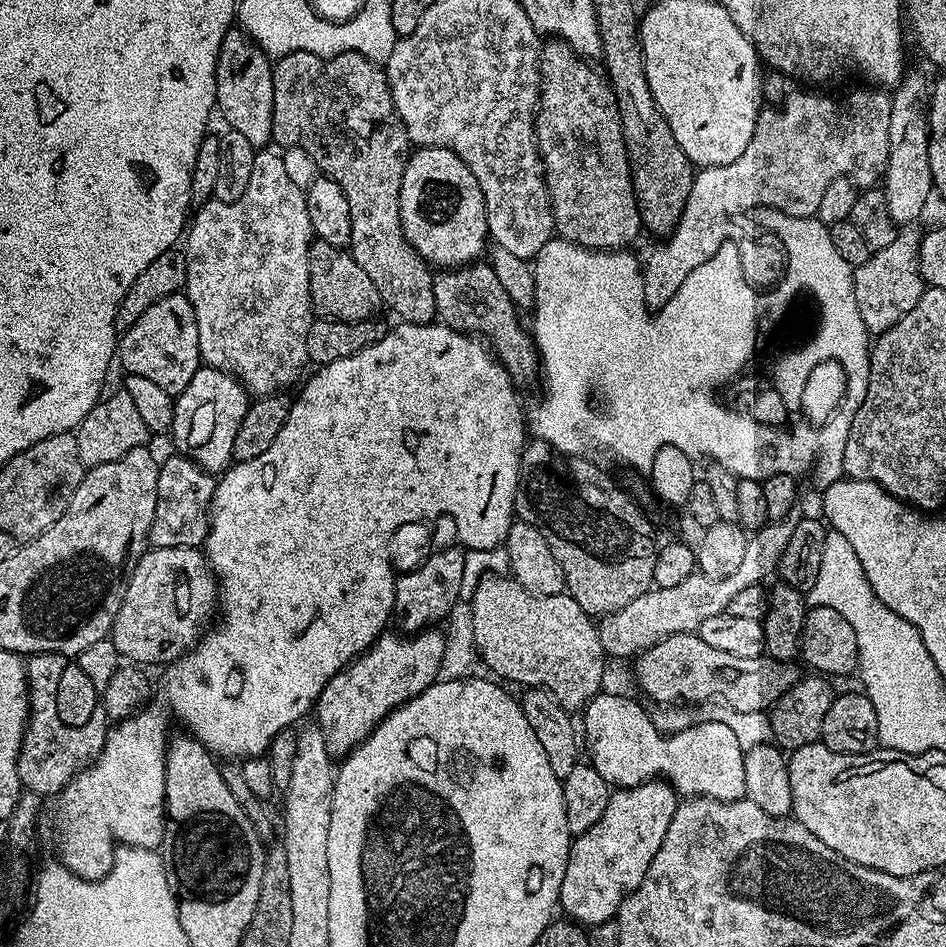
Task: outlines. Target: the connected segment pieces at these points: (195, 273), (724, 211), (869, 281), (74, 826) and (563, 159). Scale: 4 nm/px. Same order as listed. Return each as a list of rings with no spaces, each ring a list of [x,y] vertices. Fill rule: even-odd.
[[[260,150],[252,157],[252,165],[248,171],[246,190],[242,190],[242,198],[227,204],[218,199],[211,199],[197,207],[186,228],[186,239],[182,251],[186,258],[186,295],[190,306],[194,306],[194,318],[198,322],[198,346],[200,359],[207,367],[229,372],[244,386],[244,391],[253,397],[274,396],[283,393],[296,379],[299,381],[305,375],[304,367],[309,367],[310,361],[306,354],[306,330],[310,330],[314,313],[310,298],[310,258],[308,251],[314,237],[310,226],[310,214],[306,214],[305,189],[294,186],[286,175],[286,166],[282,166],[282,155],[272,153],[272,150]]]
[[[864,86],[868,88],[856,88],[853,92],[848,92],[845,96],[819,96],[816,92],[794,92],[789,91],[779,106],[768,106],[761,111],[759,118],[756,120],[756,129],[754,130],[754,138],[750,138],[750,146],[746,146],[746,150],[742,150],[739,158],[734,158],[734,162],[730,162],[726,166],[710,166],[709,168],[699,169],[693,175],[692,185],[690,186],[690,194],[688,195],[688,215],[690,218],[681,220],[672,227],[671,232],[667,233],[665,244],[660,244],[648,256],[648,261],[643,261],[643,273],[645,282],[645,300],[652,310],[660,309],[666,306],[666,302],[670,302],[678,289],[682,286],[682,282],[686,282],[686,278],[698,266],[702,266],[702,262],[706,262],[712,257],[714,251],[714,243],[712,244],[712,223],[720,220],[723,216],[736,216],[739,212],[748,212],[751,208],[764,208],[763,210],[773,210],[785,212],[788,216],[816,216],[818,210],[818,202],[822,202],[822,193],[826,191],[826,186],[830,186],[832,180],[837,180],[840,176],[851,177],[857,185],[872,186],[883,177],[884,167],[888,161],[888,143],[889,143],[889,121],[891,110],[891,95],[887,91],[881,90],[876,86]]]
[[[916,226],[901,227],[890,246],[875,249],[870,259],[854,269],[854,302],[858,302],[858,314],[862,314],[862,322],[869,333],[879,334],[890,330],[894,322],[918,306],[918,298],[926,287],[925,280],[920,276],[921,237],[922,232]]]
[[[145,706],[132,716],[127,716],[115,726],[109,727],[104,748],[95,760],[77,772],[66,787],[58,793],[60,800],[60,837],[56,844],[60,847],[59,863],[66,865],[83,880],[100,880],[112,869],[118,842],[129,848],[161,847],[164,839],[164,791],[166,790],[166,770],[164,763],[168,757],[170,731],[168,732],[168,712],[164,708]]]
[[[548,38],[540,49],[540,99],[536,109],[536,151],[540,165],[544,167],[544,181],[548,187],[548,197],[552,203],[552,223],[557,237],[576,243],[580,247],[599,250],[624,250],[639,238],[642,233],[640,203],[636,200],[636,190],[632,185],[632,164],[628,160],[628,147],[624,141],[622,122],[618,114],[618,102],[612,93],[612,85],[599,71],[591,68],[589,61],[579,56],[564,40]]]

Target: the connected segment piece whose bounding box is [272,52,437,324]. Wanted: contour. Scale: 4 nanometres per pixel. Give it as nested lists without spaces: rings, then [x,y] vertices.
[[[291,52],[285,56],[279,57],[275,61],[272,70],[272,81],[274,82],[274,108],[272,110],[272,138],[281,149],[285,148],[301,148],[306,150],[306,154],[310,154],[310,158],[314,158],[317,169],[323,175],[329,176],[334,182],[338,182],[338,186],[342,186],[342,190],[346,194],[346,202],[350,202],[350,251],[354,262],[358,262],[358,266],[362,266],[362,270],[366,270],[366,275],[370,277],[370,282],[374,282],[374,290],[378,290],[381,305],[385,309],[389,308],[397,317],[397,321],[406,324],[430,324],[437,319],[436,307],[434,306],[434,288],[432,286],[433,269],[425,264],[424,260],[417,254],[414,249],[408,245],[406,234],[402,230],[402,222],[400,221],[400,187],[402,186],[402,174],[406,157],[410,152],[410,141],[404,124],[396,116],[396,111],[392,105],[392,95],[388,89],[387,71],[379,64],[373,64],[367,60],[362,54],[357,52],[343,52],[337,56],[319,56],[318,54],[310,54],[309,52]]]

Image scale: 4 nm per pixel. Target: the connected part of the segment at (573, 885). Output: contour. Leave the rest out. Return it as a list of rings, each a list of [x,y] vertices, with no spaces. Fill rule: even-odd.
[[[657,778],[647,780],[638,786],[616,788],[606,802],[606,810],[590,830],[575,837],[572,849],[568,852],[566,874],[562,874],[559,907],[564,908],[563,915],[581,926],[595,926],[611,921],[622,902],[642,882],[646,870],[650,870],[650,862],[654,862],[654,854],[658,854],[658,846],[666,838],[666,829],[670,827],[670,818],[674,818],[674,810],[678,803],[678,793],[667,780]]]

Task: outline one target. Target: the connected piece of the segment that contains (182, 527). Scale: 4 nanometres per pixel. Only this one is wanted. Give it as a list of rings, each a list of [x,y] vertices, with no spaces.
[[[171,455],[159,461],[158,498],[154,522],[150,522],[148,531],[148,544],[154,548],[200,548],[208,537],[217,477],[198,467],[188,456]]]

